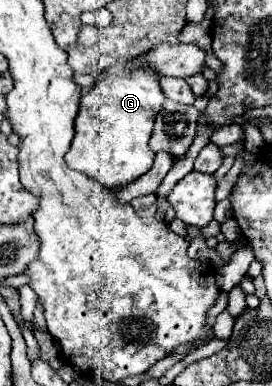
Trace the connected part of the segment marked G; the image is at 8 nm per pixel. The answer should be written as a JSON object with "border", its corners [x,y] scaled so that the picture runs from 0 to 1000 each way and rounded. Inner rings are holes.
{"border":[[[489,153],[430,158],[393,184],[371,184],[349,220],[305,241],[276,308],[276,355],[239,402],[261,438],[357,464],[393,490],[467,479],[555,438],[570,402],[548,391],[548,355],[607,262],[585,220],[592,194],[540,168],[482,174],[474,163]]]}

